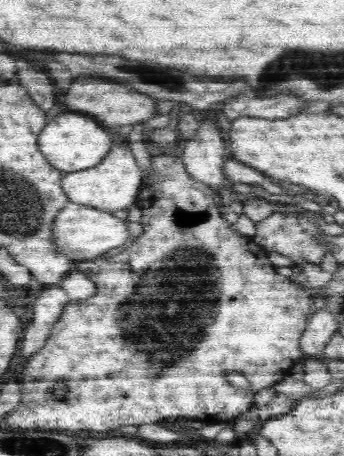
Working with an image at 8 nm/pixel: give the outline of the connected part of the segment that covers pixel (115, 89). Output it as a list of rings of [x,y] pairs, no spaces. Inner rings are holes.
[[[78,78],[72,88],[68,90],[65,100],[66,106],[73,113],[88,115],[101,126],[126,126],[145,123],[156,117],[156,102],[144,94],[128,90],[122,84],[98,80],[98,78]]]

